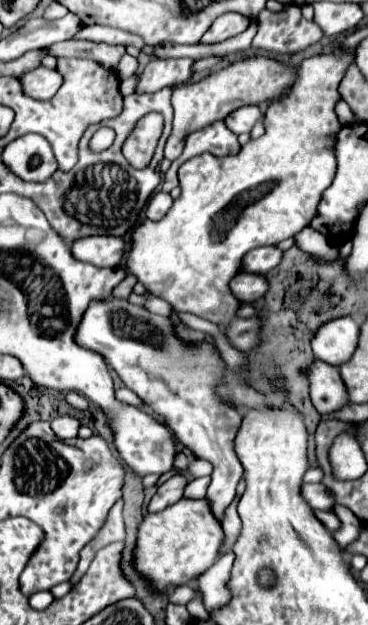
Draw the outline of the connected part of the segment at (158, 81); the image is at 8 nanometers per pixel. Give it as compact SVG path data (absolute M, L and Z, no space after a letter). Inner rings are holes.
M153 58L139 76L137 92L155 92L165 86L175 88L179 84L185 84L191 78L191 64L191 58Z

